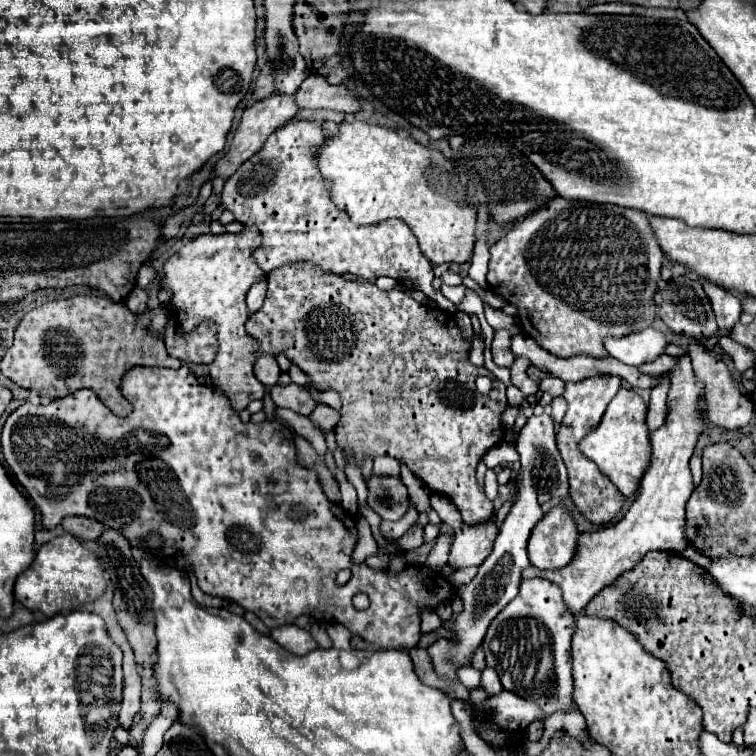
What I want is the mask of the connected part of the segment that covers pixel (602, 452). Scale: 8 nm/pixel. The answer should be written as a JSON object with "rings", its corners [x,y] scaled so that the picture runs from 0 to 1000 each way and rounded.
{"rings":[[[821,512],[816,522],[808,528],[798,554],[787,567],[782,567],[769,583],[766,583],[766,597],[782,607],[792,623],[798,623],[808,639],[827,655],[837,655],[845,647],[845,636],[856,620],[858,604],[861,604],[861,589],[858,589],[858,573],[853,562],[853,549],[856,549],[856,536],[853,530],[837,520],[837,515]]]}

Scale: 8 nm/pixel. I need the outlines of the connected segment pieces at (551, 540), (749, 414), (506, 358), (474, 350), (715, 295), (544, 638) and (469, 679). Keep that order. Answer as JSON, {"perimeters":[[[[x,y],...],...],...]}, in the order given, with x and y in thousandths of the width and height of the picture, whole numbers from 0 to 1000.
{"perimeters":[[[[739,665],[705,697],[700,710],[700,739],[710,753],[742,753],[763,729],[766,702],[755,676]]],[[[914,454],[909,459],[909,467],[914,472],[922,504],[927,504],[930,512],[933,512],[933,528],[935,528],[935,536],[938,536],[935,538],[938,560],[956,565],[956,567],[983,567],[985,562],[991,562],[991,557],[996,554],[996,533],[978,520],[978,515],[975,515],[964,488],[962,488],[962,483],[956,480],[956,475],[951,475],[930,454]]],[[[655,438],[655,448],[652,448],[652,480],[660,485],[671,485],[676,488],[679,483],[679,470],[673,464],[673,448],[676,440],[673,438]]],[[[626,448],[626,459],[623,459],[623,470],[620,470],[623,480],[626,483],[639,483],[642,475],[639,475],[639,448]]],[[[930,374],[930,382],[935,385],[935,393],[943,403],[951,435],[959,435],[959,438],[967,435],[978,425],[978,417],[980,417],[978,393],[972,388],[962,388],[959,382],[951,382],[943,374]]],[[[716,763],[692,766],[687,782],[692,782],[692,790],[684,787],[655,821],[649,821],[639,845],[639,861],[644,866],[644,880],[660,890],[671,914],[697,922],[718,938],[716,954],[697,962],[697,978],[713,980],[718,972],[718,954],[726,946],[763,938],[755,896],[755,840],[761,835],[761,819],[747,803],[739,776],[729,769]]],[[[610,882],[610,885],[607,885],[607,901],[610,901],[618,911],[634,909],[634,903],[636,903],[636,888],[631,888],[631,885],[626,885],[626,882]]]]}

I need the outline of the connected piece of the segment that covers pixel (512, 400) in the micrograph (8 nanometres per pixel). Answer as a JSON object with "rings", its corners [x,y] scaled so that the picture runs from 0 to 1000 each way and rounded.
{"rings":[[[668,496],[663,504],[668,504],[668,509],[671,509],[671,530],[673,530],[673,536],[681,536],[681,538],[689,538],[692,533],[694,533],[694,522],[673,504],[673,499]]]}

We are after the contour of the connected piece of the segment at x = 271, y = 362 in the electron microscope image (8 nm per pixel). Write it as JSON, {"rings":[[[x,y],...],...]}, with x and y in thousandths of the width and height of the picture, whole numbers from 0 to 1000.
{"rings":[[[345,470],[345,472],[340,472],[335,491],[337,491],[337,499],[340,499],[351,512],[364,509],[364,507],[369,504],[369,496],[372,496],[372,488],[369,488],[364,472],[358,472],[358,470]]]}

